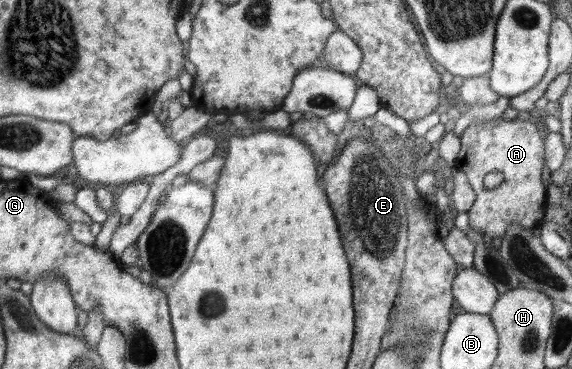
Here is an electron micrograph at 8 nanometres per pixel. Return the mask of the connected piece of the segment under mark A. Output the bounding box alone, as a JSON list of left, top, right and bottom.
[457,118,548,240]

